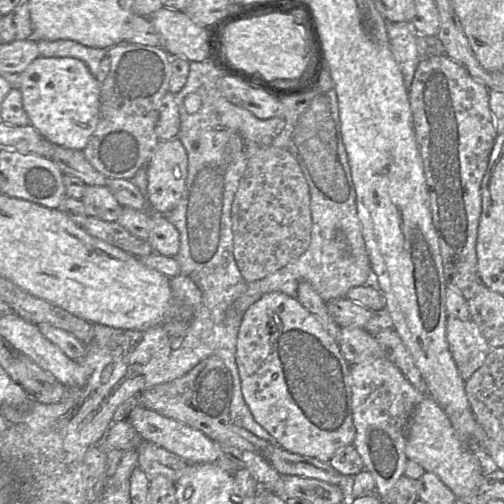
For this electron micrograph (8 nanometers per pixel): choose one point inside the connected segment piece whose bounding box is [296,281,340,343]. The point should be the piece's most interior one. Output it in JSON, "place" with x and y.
{"place":[310,300]}

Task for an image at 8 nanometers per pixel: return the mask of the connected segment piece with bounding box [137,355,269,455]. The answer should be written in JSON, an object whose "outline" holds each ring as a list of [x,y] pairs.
{"outline":[[[212,355],[200,361],[184,376],[147,388],[139,394],[137,403],[201,432],[217,444],[233,446],[261,455],[269,442],[233,424],[230,418],[231,399],[231,374],[224,362],[218,356]]]}

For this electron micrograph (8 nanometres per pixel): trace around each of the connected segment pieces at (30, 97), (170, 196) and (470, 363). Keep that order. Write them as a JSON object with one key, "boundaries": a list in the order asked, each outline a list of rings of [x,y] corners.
{"boundaries":[[[[39,56],[13,80],[13,86],[19,88],[23,108],[28,115],[30,125],[50,143],[64,148],[83,151],[90,136],[95,131],[100,117],[100,85],[87,65],[72,57]]],[[[179,139],[160,141],[147,165],[150,210],[167,213],[178,204],[187,178],[188,159]]],[[[448,316],[446,339],[458,371],[462,379],[467,381],[482,366],[491,347],[471,319]]]]}

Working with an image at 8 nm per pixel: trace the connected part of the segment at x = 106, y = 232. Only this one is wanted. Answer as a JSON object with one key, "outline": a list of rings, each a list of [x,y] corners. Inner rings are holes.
{"outline":[[[88,216],[81,226],[89,235],[99,238],[136,257],[143,257],[153,253],[153,249],[147,240],[134,236],[117,221],[107,222]]]}

